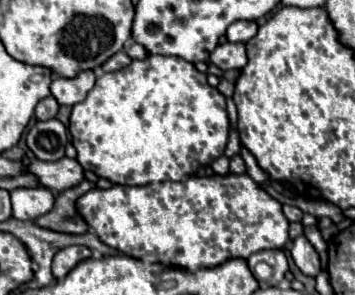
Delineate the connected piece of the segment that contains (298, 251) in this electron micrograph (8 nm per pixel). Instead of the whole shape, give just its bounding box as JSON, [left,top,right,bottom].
[290,235,320,277]

